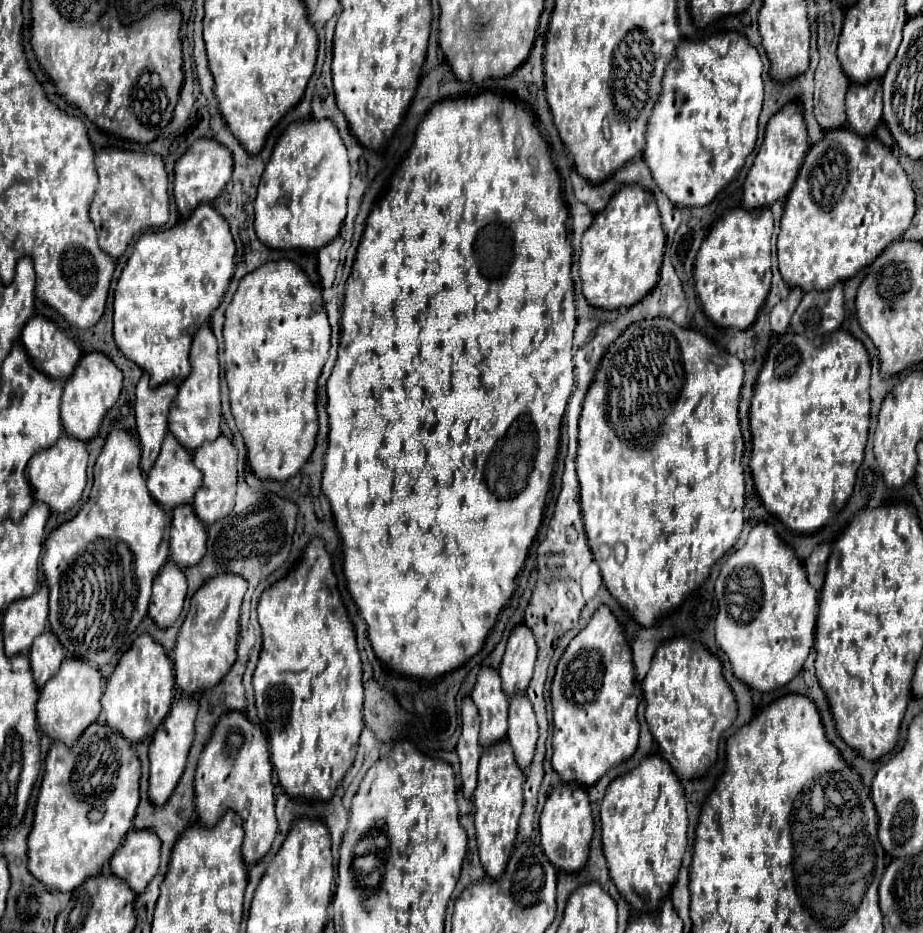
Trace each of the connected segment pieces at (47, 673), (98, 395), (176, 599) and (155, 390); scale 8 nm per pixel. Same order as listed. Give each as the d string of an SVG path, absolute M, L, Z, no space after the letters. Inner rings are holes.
M44 631L34 639L34 645L28 655L38 687L44 687L44 683L60 669L60 663L66 657L62 645L58 645L58 639L50 631Z
M92 351L82 355L78 361L74 373L68 377L60 401L60 415L62 415L62 427L70 437L76 437L80 441L88 441L98 433L100 421L104 413L118 401L118 395L122 391L122 371L100 351Z
M168 561L158 577L154 579L152 599L150 599L150 617L164 629L178 619L182 613L186 597L186 577L178 565Z
M144 373L136 385L136 431L142 447L140 467L144 473L154 465L162 439L168 431L168 405L176 397L178 389L174 383L162 383L158 387L150 387L150 375Z

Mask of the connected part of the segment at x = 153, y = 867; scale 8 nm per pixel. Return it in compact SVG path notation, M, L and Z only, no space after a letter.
M132 829L118 853L110 859L110 869L136 893L142 893L160 865L160 841L148 829Z

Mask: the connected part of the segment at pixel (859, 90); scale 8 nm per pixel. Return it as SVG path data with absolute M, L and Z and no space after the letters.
M872 79L868 83L852 83L846 93L848 125L862 137L872 135L882 119L882 83Z

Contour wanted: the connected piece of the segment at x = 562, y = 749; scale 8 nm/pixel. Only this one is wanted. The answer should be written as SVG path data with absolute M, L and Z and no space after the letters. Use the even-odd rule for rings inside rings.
M600 605L588 625L568 643L564 655L556 665L556 675L550 687L552 717L554 717L554 739L552 739L552 767L564 783L576 781L586 787L594 785L610 767L628 759L638 747L638 697L634 691L634 661L632 649L626 641L622 623L614 613Z

